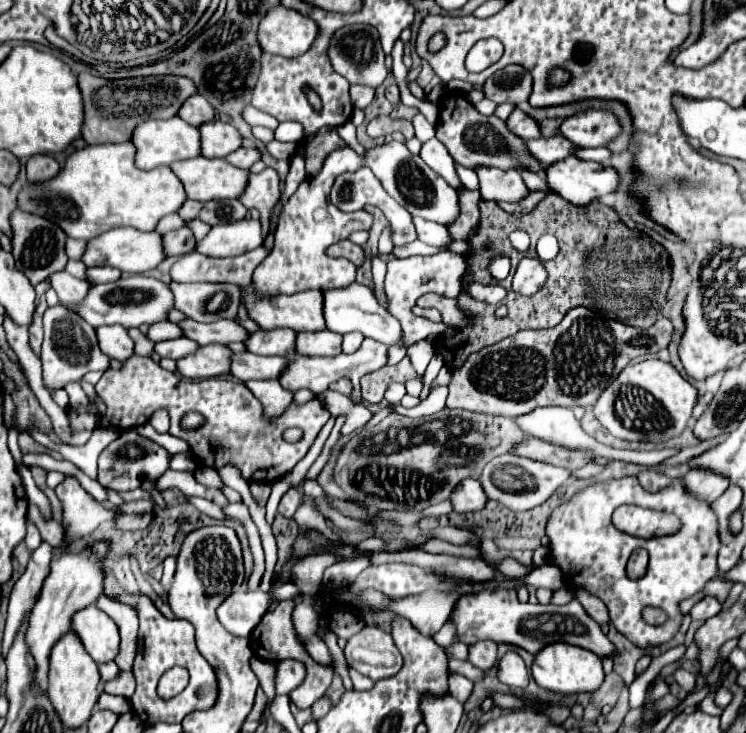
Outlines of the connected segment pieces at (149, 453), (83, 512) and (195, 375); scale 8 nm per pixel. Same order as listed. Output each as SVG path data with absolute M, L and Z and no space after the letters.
M127 430L101 452L99 466L97 466L97 482L103 488L115 490L115 492L135 490L147 478L157 480L169 468L169 458L171 456L165 448L161 448L155 442L139 436L135 430Z
M67 476L55 488L55 493L63 504L63 528L67 532L67 542L79 536L87 536L97 526L101 528L115 526L117 512L111 512L103 508L99 502L95 502L75 478Z
M205 344L199 346L189 356L177 360L177 372L189 380L203 380L227 374L227 358L231 350L223 344Z

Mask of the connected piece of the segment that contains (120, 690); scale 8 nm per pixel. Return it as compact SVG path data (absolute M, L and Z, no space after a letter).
M119 672L115 680L103 682L103 692L107 694L119 694L123 698L131 698L133 690L135 690L135 678L131 672Z

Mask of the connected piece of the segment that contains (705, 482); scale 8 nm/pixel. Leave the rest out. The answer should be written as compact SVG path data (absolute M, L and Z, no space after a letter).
M691 468L685 474L685 486L691 494L707 498L709 502L713 502L715 498L719 498L727 486L729 486L729 478L723 480L721 474L713 472L713 470L705 470L705 468Z

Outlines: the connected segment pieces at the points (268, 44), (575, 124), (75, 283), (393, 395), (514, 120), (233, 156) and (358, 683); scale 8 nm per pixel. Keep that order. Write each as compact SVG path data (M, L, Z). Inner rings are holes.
M273 6L257 28L257 42L263 52L277 54L283 58L295 58L309 50L315 40L315 22L297 10L285 6Z
M587 110L567 118L561 124L561 132L569 142L581 148L597 148L611 142L621 132L621 126L609 112Z
M65 270L51 274L49 282L61 302L79 302L79 298L83 298L83 294L87 294L89 290L89 284L85 280L79 280Z
M389 384L385 392L387 402L399 402L403 396L405 396L405 384Z
M515 108L515 110L511 112L511 116L507 118L507 128L509 128L513 134L517 134L519 138L523 138L523 140L539 138L539 136L541 136L539 124L537 124L533 118L529 118L529 116L527 116L523 110L519 110L519 108Z
M237 148L227 158L229 164L241 166L241 168L251 168L251 164L257 162L257 160L261 160L261 154L257 152L257 148Z
M349 666L349 676L351 676L353 686L355 686L357 690L369 690L369 688L373 686L373 680L371 680L371 678L367 678L367 676L359 674L359 672L357 672L355 668L351 668L351 666Z

